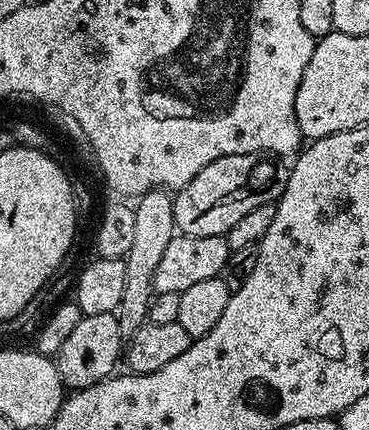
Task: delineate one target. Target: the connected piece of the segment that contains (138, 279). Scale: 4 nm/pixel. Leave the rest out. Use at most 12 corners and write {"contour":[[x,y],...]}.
{"contour":[[174,196],[133,205],[116,313],[123,337],[147,323],[154,271],[176,234]]}

